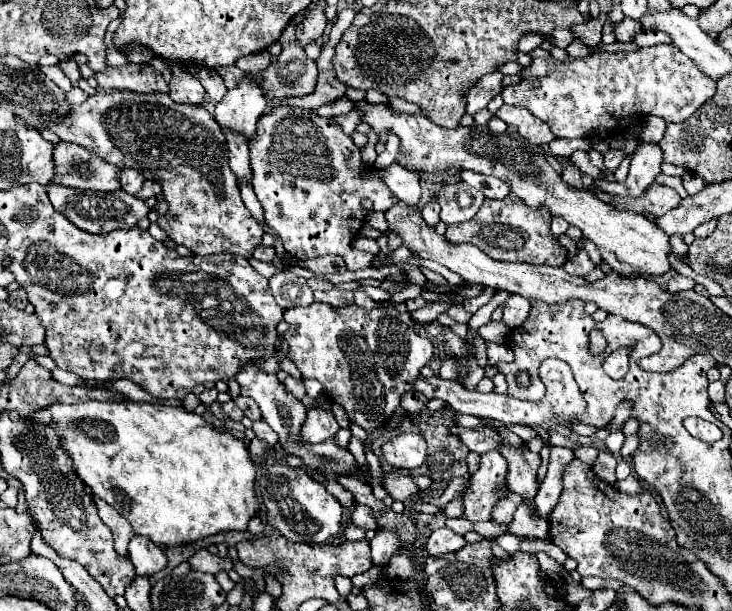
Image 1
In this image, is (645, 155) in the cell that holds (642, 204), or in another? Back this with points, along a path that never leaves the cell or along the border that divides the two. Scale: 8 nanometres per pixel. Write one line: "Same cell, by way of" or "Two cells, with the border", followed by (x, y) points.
Two cells, with the border (601, 189), (604, 192), (619, 197), (639, 198), (655, 183)

